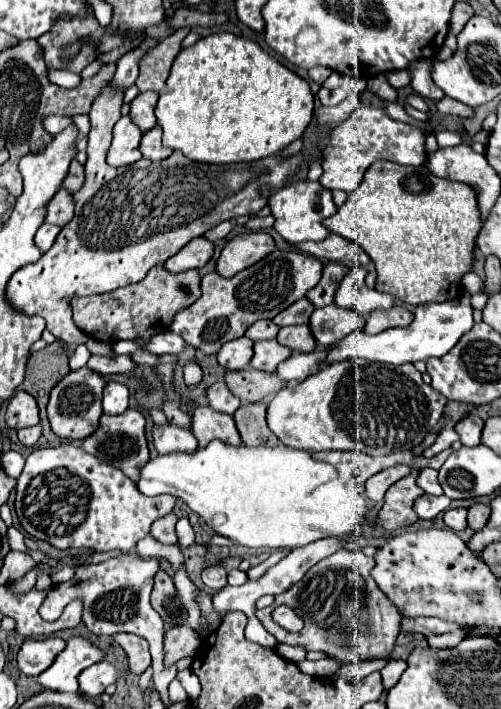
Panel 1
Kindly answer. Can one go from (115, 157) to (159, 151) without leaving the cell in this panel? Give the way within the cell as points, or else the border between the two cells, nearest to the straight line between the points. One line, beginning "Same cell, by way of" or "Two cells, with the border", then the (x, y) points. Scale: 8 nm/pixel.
Two cells, with the border (142, 133), (142, 138), (139, 146), (139, 150), (141, 151), (142, 157)

